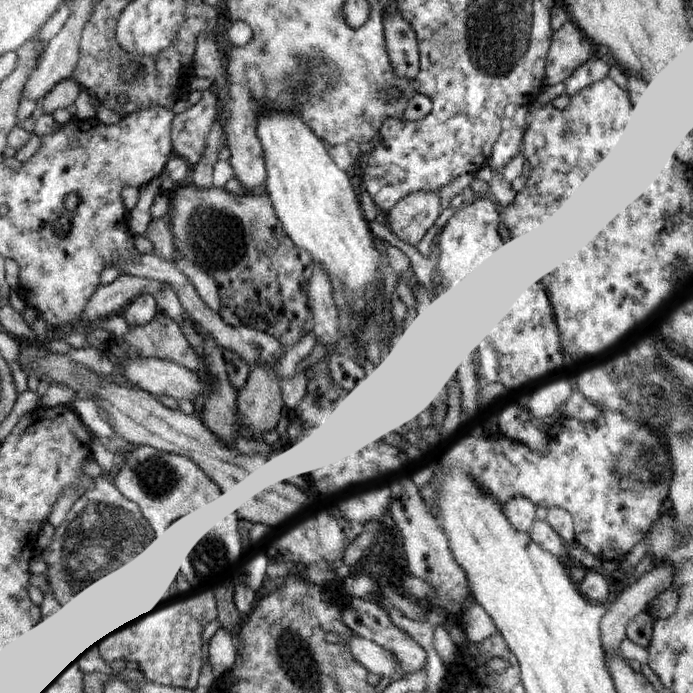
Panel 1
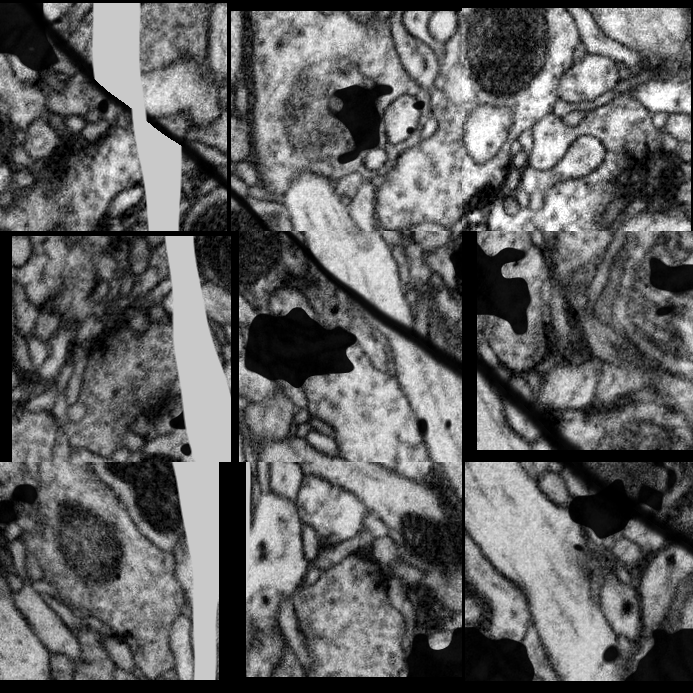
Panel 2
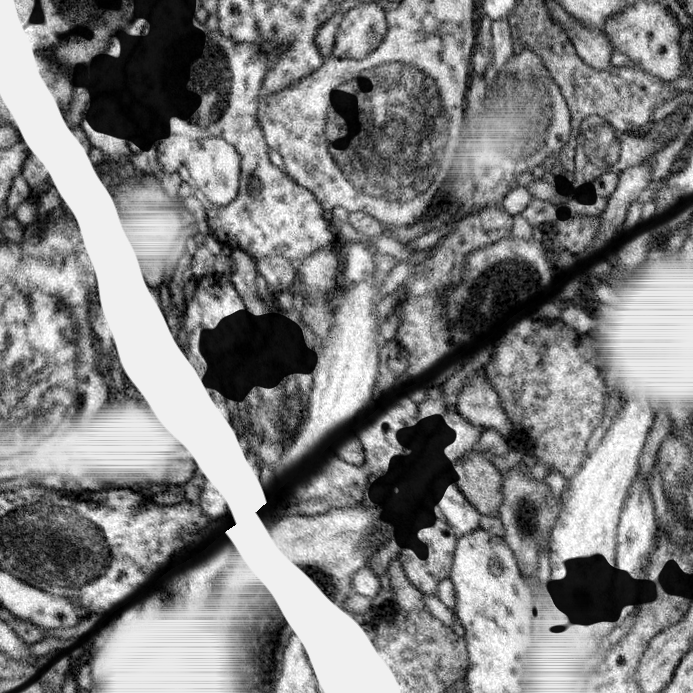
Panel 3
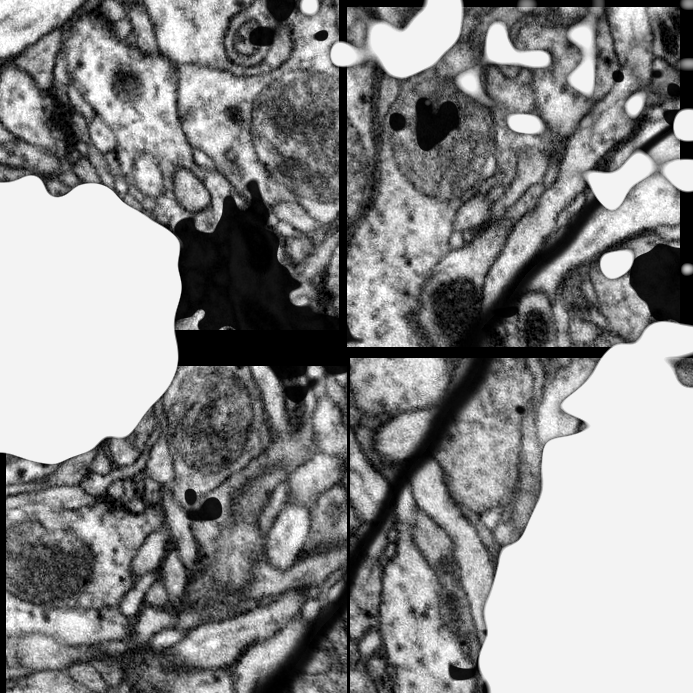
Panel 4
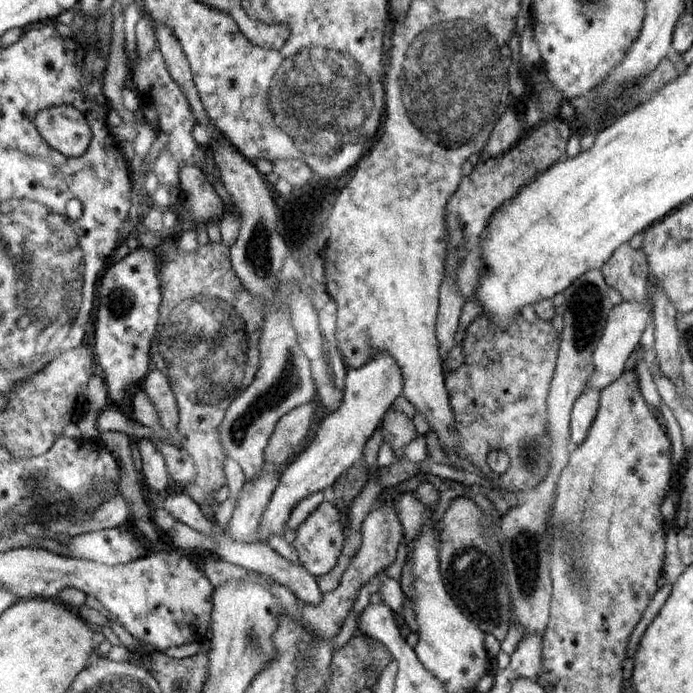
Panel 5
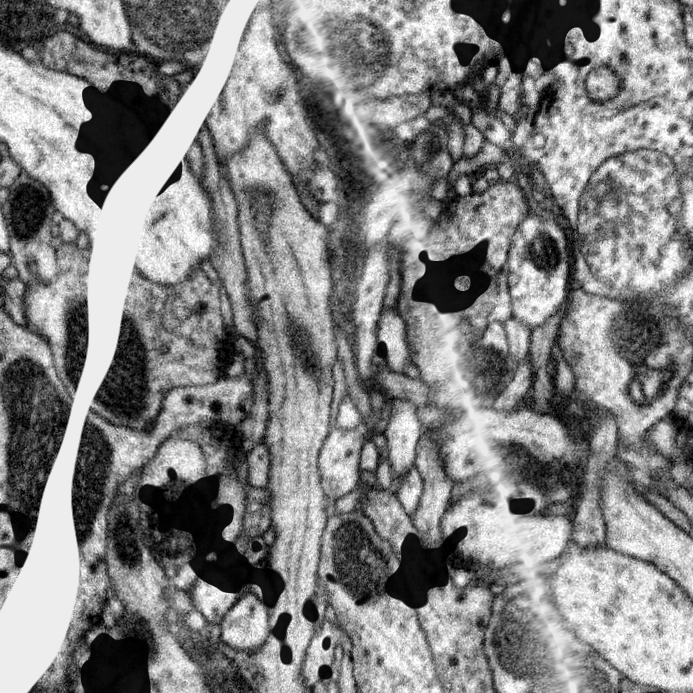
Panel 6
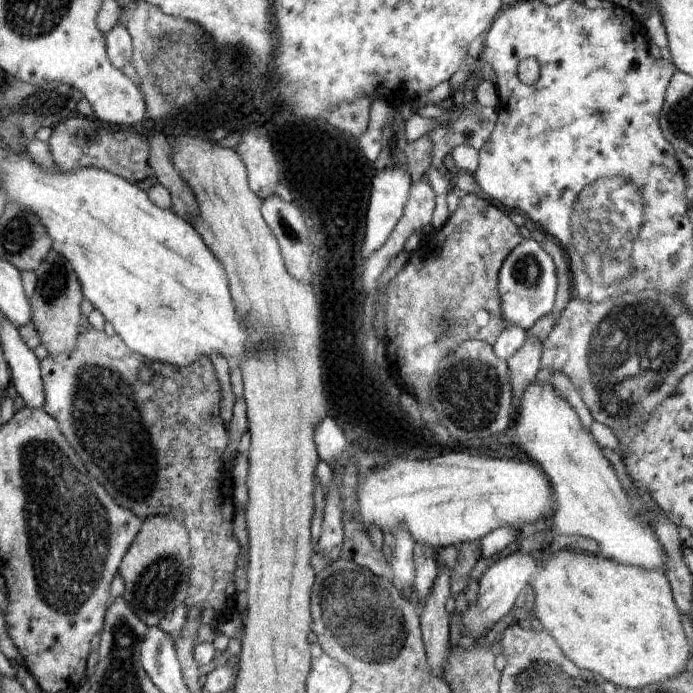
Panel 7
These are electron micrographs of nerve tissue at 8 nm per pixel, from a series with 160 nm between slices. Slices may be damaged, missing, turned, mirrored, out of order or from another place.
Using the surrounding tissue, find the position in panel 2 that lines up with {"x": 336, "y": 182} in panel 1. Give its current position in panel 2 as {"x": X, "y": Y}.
{"x": 349, "y": 210}

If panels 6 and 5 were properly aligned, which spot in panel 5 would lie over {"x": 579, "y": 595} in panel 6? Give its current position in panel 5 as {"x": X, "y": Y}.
{"x": 87, "y": 638}

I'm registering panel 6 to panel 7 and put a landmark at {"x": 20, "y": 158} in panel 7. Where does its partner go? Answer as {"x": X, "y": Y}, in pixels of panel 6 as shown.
{"x": 0, "y": 72}

